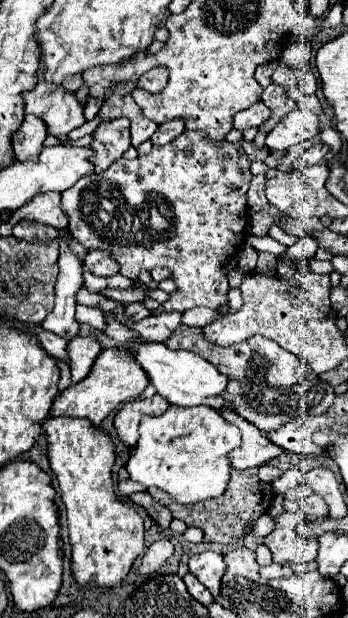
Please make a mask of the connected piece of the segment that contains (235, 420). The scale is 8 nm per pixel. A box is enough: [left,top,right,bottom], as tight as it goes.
[221,412,283,468]

